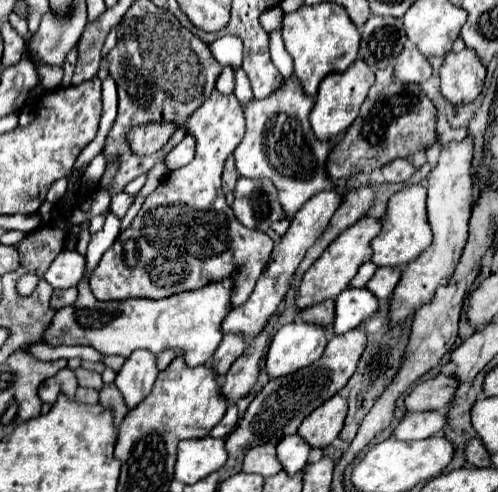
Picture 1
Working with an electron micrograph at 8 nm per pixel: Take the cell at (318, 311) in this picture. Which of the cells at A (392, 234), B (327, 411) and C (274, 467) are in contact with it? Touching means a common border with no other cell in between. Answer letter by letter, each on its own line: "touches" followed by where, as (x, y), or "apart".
A: apart
B: apart
C: apart

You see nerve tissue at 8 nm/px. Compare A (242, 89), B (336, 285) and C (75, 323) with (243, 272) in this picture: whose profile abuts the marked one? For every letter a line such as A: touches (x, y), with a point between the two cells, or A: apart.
A: touches (237, 98)
B: apart
C: touches (170, 295)

